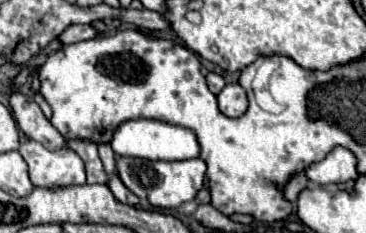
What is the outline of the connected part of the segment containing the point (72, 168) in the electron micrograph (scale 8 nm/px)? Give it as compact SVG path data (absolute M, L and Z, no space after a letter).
M28 139L20 145L18 153L28 163L30 181L34 187L86 185L84 163L70 147L50 151L42 143Z

